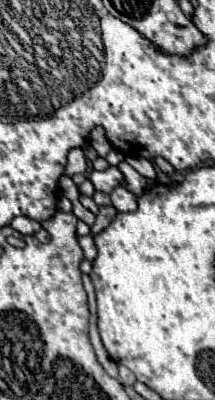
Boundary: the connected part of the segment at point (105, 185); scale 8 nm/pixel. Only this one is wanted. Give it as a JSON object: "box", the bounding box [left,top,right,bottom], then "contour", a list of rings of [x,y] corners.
{"box":[90,166,124,194],"contour":[[[110,166],[110,168],[108,168],[108,170],[104,170],[104,172],[92,170],[90,180],[92,180],[92,184],[94,184],[94,188],[96,188],[96,190],[110,194],[116,186],[124,184],[124,174],[122,174],[118,168]]]}

